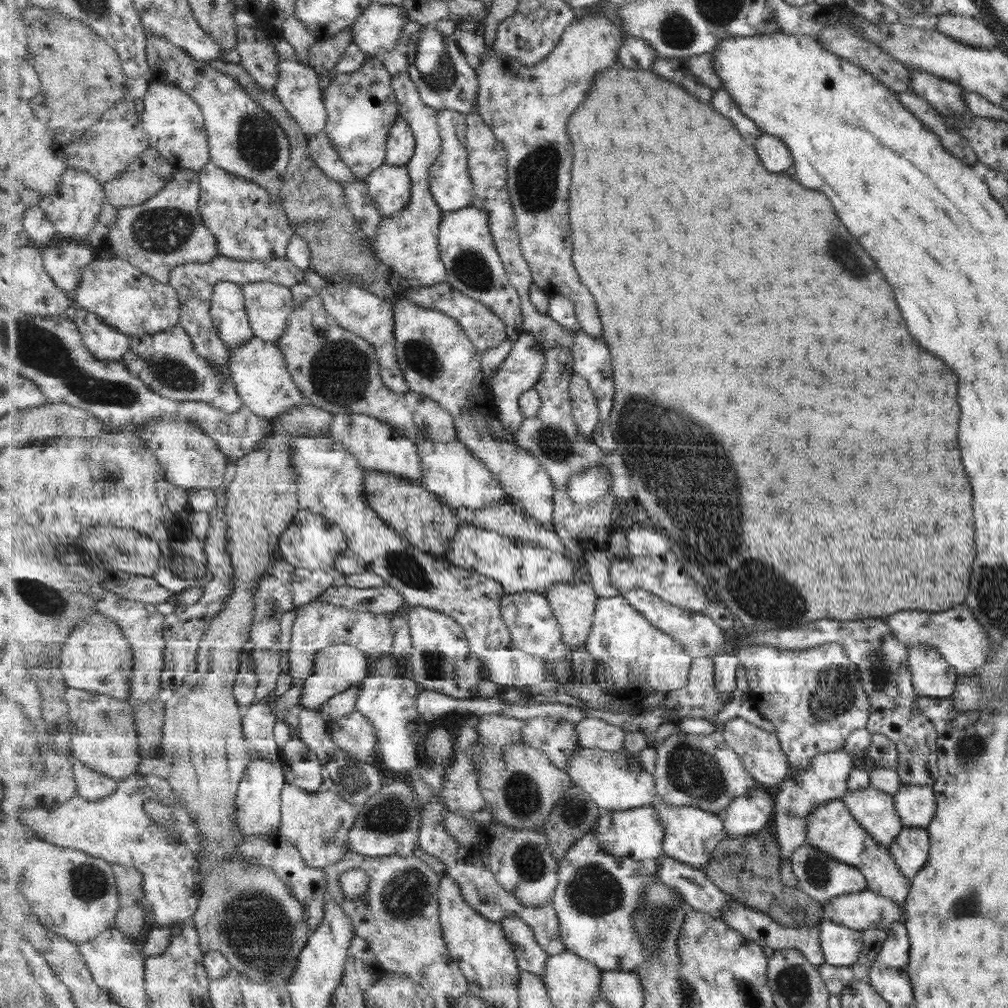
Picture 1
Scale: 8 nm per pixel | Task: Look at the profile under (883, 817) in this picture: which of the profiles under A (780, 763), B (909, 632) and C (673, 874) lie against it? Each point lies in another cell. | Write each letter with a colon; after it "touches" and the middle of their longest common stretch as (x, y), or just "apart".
A: apart
B: apart
C: apart

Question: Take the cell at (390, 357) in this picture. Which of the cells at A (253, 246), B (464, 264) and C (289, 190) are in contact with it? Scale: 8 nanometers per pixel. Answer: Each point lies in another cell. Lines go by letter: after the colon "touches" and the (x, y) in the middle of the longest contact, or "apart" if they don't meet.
A: apart
B: apart
C: touches (360, 286)

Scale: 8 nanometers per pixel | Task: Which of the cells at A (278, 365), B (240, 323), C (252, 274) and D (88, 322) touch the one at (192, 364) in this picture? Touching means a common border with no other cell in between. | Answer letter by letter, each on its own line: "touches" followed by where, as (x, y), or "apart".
A: touches (236, 390)
B: apart
C: touches (200, 354)
D: touches (129, 348)

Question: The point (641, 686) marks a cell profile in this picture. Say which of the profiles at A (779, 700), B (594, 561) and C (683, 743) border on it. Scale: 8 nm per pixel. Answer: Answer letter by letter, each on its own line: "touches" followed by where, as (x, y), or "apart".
A: apart
B: touches (611, 597)
C: apart

